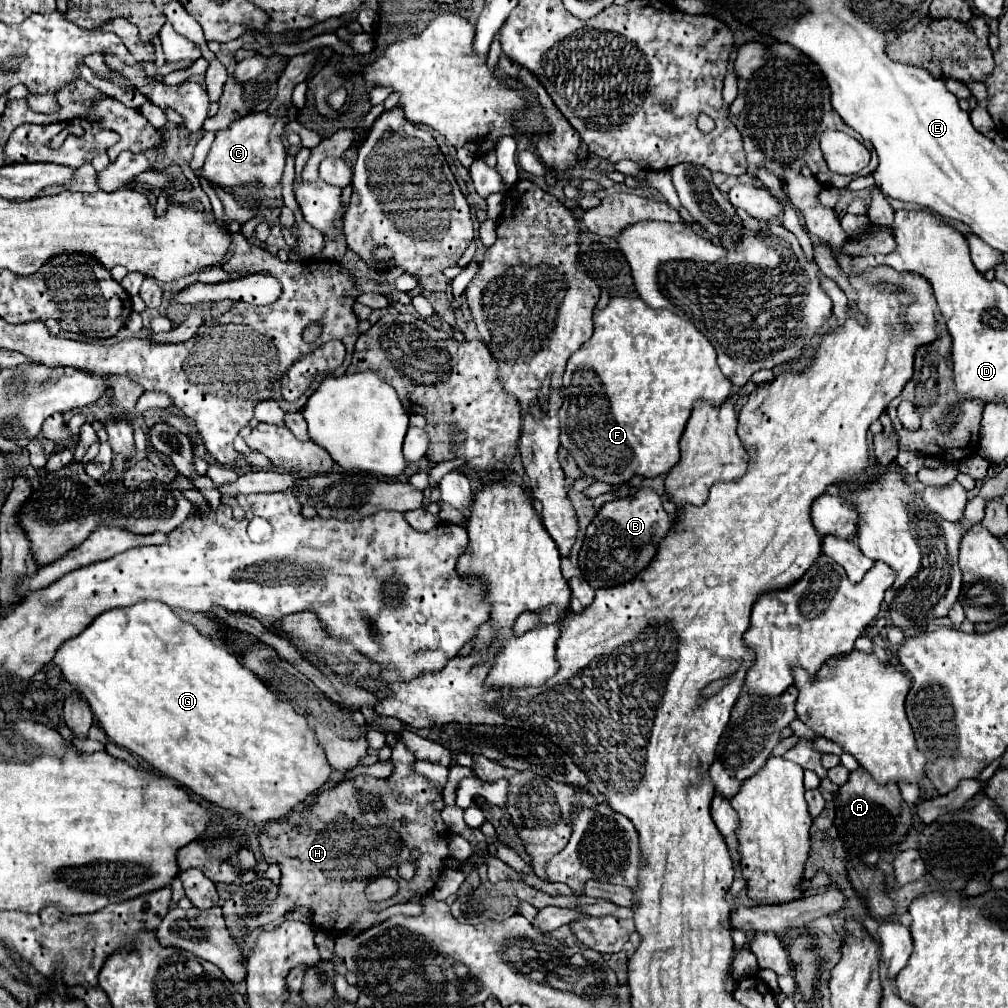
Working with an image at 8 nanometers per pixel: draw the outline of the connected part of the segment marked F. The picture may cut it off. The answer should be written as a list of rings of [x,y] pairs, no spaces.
[[[612,297],[610,303],[604,309],[594,311],[594,335],[566,363],[566,373],[564,373],[564,403],[562,403],[560,413],[558,413],[558,417],[560,417],[560,429],[562,429],[560,441],[572,453],[572,457],[576,459],[580,471],[586,473],[586,475],[592,475],[596,481],[604,481],[604,483],[612,483],[612,485],[622,485],[634,473],[638,473],[642,477],[666,475],[680,461],[680,437],[684,433],[684,427],[686,427],[688,419],[690,419],[694,401],[696,399],[706,399],[706,401],[710,401],[714,405],[720,405],[722,401],[726,401],[730,397],[732,391],[734,391],[732,383],[718,369],[716,351],[714,351],[712,343],[702,333],[698,333],[698,329],[688,319],[678,317],[676,313],[672,313],[668,309],[652,309],[640,297]]]

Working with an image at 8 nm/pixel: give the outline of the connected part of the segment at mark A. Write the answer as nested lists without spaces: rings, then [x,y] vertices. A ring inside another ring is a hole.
[[[866,769],[850,771],[848,781],[840,787],[838,793],[838,807],[836,807],[836,821],[834,821],[844,849],[850,857],[862,857],[868,851],[876,849],[880,853],[888,853],[898,847],[908,829],[912,827],[912,813],[906,801],[902,799],[898,785],[876,785]]]

